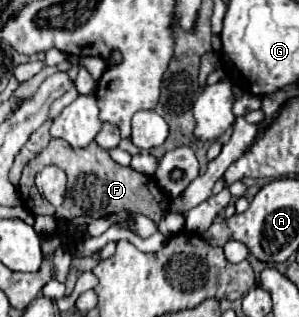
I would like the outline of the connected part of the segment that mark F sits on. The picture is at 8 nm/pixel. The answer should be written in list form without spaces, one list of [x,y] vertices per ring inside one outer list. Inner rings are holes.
[[[51,139],[51,143],[23,169],[23,175],[19,181],[19,195],[21,195],[23,207],[33,215],[45,215],[45,213],[49,215],[49,209],[45,209],[41,203],[37,205],[39,197],[35,187],[35,175],[43,171],[47,165],[57,165],[67,173],[67,197],[61,207],[55,207],[55,215],[53,215],[55,219],[71,221],[81,215],[101,219],[111,213],[139,213],[159,223],[167,215],[169,199],[163,195],[163,191],[157,187],[157,183],[151,177],[131,167],[113,163],[109,153],[97,147],[97,143],[91,143],[85,149],[73,149],[69,147],[69,143],[65,143],[65,139]]]

